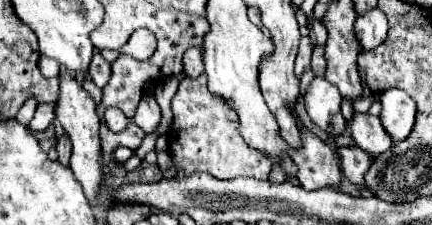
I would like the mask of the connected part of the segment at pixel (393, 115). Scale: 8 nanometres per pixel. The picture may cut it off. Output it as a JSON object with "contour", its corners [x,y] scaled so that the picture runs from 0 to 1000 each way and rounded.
{"contour":[[[900,396],[882,413],[877,529],[914,627],[933,627],[961,547],[961,449],[933,396]]]}

